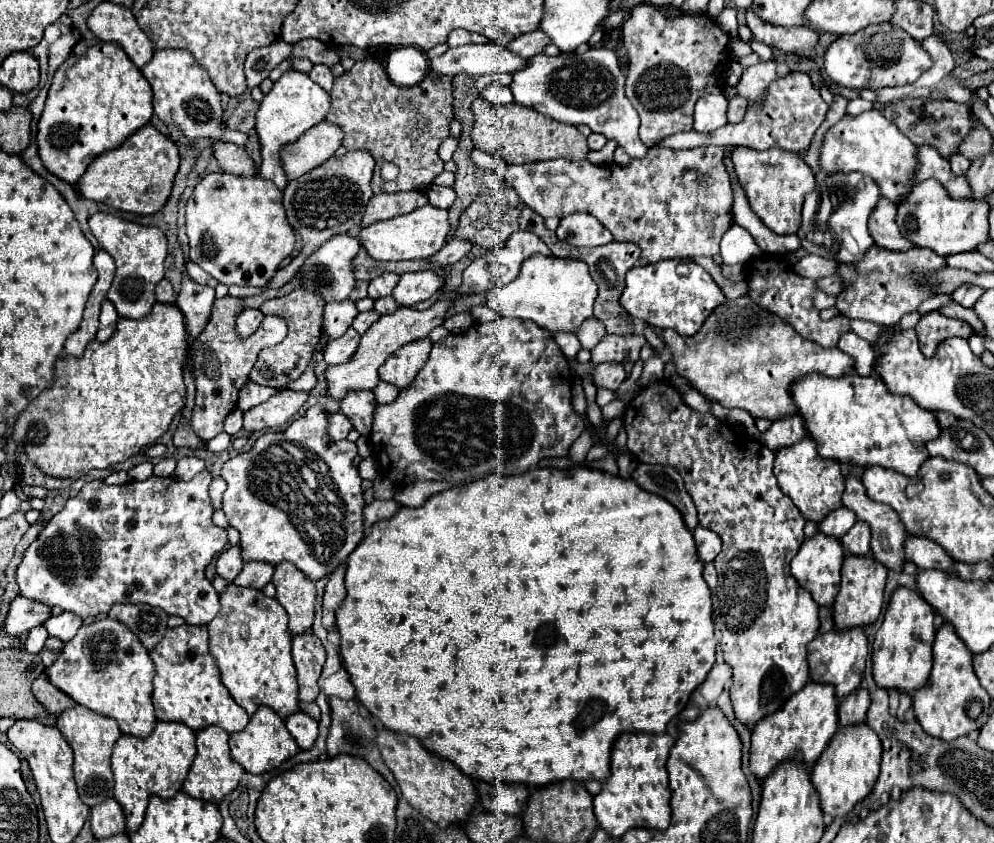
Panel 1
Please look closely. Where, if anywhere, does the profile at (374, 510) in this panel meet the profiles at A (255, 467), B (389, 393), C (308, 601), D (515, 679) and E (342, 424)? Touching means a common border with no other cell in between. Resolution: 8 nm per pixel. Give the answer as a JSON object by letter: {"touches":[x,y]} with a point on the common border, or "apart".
{"A":{"touches":[362,518]},"B":"apart","C":"apart","D":{"touches":[382,519]},"E":"apart"}

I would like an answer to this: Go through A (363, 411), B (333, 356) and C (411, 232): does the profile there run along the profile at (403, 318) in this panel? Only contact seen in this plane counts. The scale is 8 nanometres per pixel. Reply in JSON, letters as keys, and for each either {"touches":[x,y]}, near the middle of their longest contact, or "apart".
{"A":{"touches":[355,390]},"B":{"touches":[350,357]},"C":"apart"}

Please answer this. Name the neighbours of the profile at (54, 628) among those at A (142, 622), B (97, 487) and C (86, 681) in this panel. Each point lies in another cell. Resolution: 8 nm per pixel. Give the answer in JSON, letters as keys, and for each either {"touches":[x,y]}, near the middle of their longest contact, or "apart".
{"A":"apart","B":{"touches":[75,614]},"C":{"touches":[74,635]}}

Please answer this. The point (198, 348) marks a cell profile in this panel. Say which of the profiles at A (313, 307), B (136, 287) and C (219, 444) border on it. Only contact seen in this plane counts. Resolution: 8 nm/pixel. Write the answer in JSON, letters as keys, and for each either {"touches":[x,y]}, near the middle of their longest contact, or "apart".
{"A":{"touches":[273,344]},"B":"apart","C":{"touches":[215,436]}}

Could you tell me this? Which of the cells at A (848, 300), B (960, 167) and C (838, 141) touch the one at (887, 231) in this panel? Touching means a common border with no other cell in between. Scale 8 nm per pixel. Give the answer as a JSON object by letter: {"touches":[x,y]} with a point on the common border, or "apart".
{"A":{"touches":[893,250]},"B":"apart","C":{"touches":[889,200]}}

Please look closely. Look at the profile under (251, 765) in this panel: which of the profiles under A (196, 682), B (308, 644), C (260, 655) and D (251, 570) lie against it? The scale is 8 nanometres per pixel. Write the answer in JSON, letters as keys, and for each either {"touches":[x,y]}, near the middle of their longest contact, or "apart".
{"A":{"touches":[243,728]},"B":"apart","C":{"touches":[270,708]},"D":"apart"}

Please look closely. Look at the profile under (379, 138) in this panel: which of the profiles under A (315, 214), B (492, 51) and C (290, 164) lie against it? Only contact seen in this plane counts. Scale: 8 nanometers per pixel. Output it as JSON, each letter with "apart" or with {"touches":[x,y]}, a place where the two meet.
{"A":{"touches":[374,165]},"B":{"touches":[440,74]},"C":{"touches":[339,127]}}

